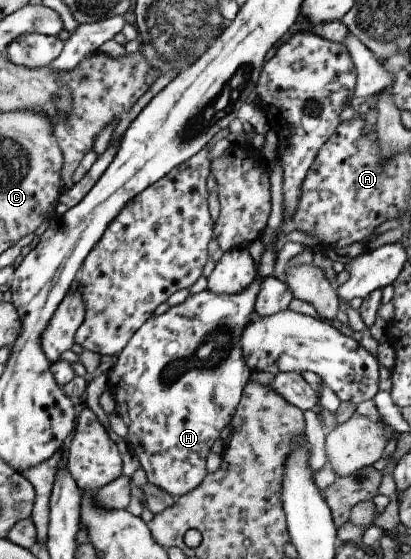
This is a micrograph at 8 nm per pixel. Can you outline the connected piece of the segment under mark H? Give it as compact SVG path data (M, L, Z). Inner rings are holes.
M265 244L265 247L257 267L258 277L247 289L233 296L207 289L191 294L185 302L172 306L162 315L151 316L129 340L109 371L110 389L117 403L115 413L128 425L126 440L131 443L131 451L139 458L148 483L172 496L189 493L203 481L207 475L207 455L222 429L229 428L243 390L250 382L252 371L245 363L240 339L241 332L255 313L256 295L262 279L274 275L277 252L274 244Z

